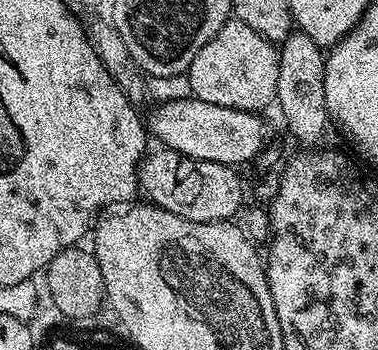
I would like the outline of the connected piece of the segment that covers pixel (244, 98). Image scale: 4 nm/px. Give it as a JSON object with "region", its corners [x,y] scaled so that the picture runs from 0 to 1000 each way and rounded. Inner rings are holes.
{"region":[[[606,54],[585,89],[574,89],[574,100],[563,100],[563,111],[553,111],[532,146],[521,146],[521,169],[511,169],[500,217],[513,274],[542,294],[685,323],[706,297],[728,289],[735,200],[730,131],[680,100],[669,77],[648,77],[648,66]]]}

